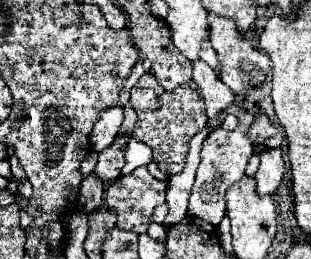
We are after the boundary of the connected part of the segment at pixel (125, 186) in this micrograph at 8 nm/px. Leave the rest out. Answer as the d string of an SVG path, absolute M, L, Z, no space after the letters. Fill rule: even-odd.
M136 168L128 176L118 176L106 188L106 206L116 212L118 226L138 234L146 232L148 216L158 204L164 204L166 182L156 180L148 168Z

